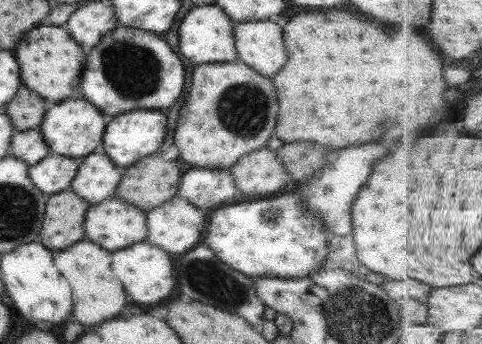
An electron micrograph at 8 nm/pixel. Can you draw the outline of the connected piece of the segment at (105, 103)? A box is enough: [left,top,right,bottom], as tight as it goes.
[78,25,184,118]

